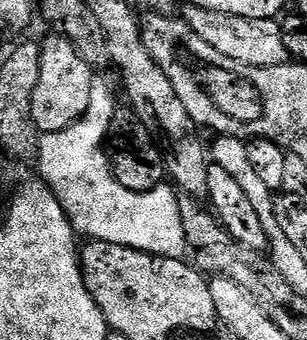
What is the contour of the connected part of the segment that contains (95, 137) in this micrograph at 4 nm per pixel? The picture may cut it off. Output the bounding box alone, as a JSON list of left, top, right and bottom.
[38,81,188,258]

